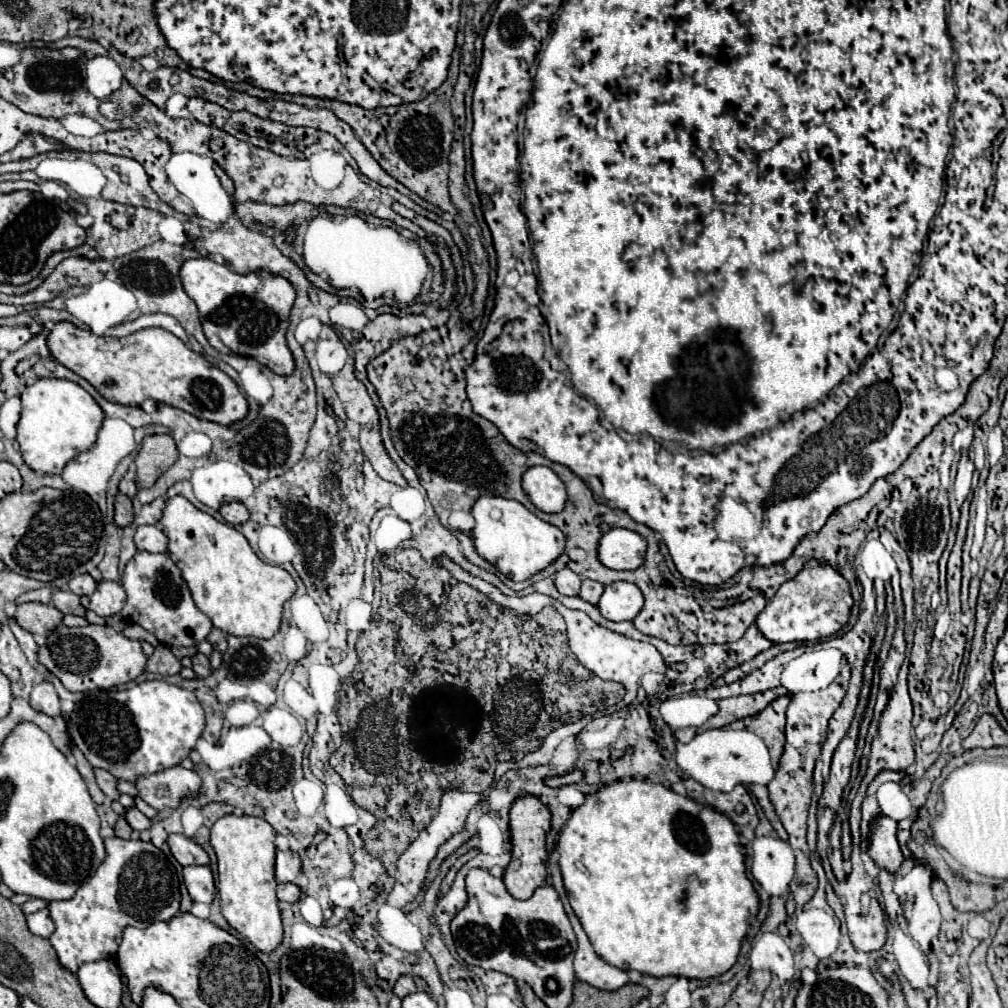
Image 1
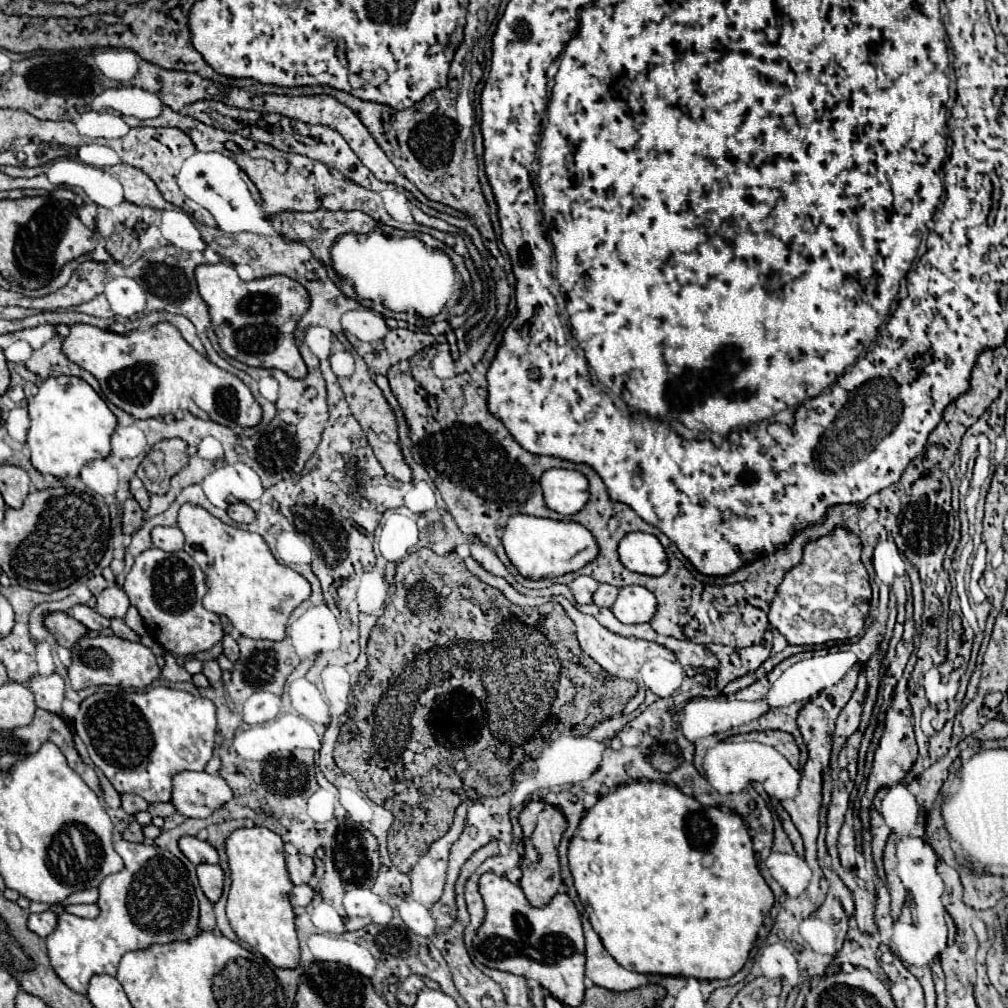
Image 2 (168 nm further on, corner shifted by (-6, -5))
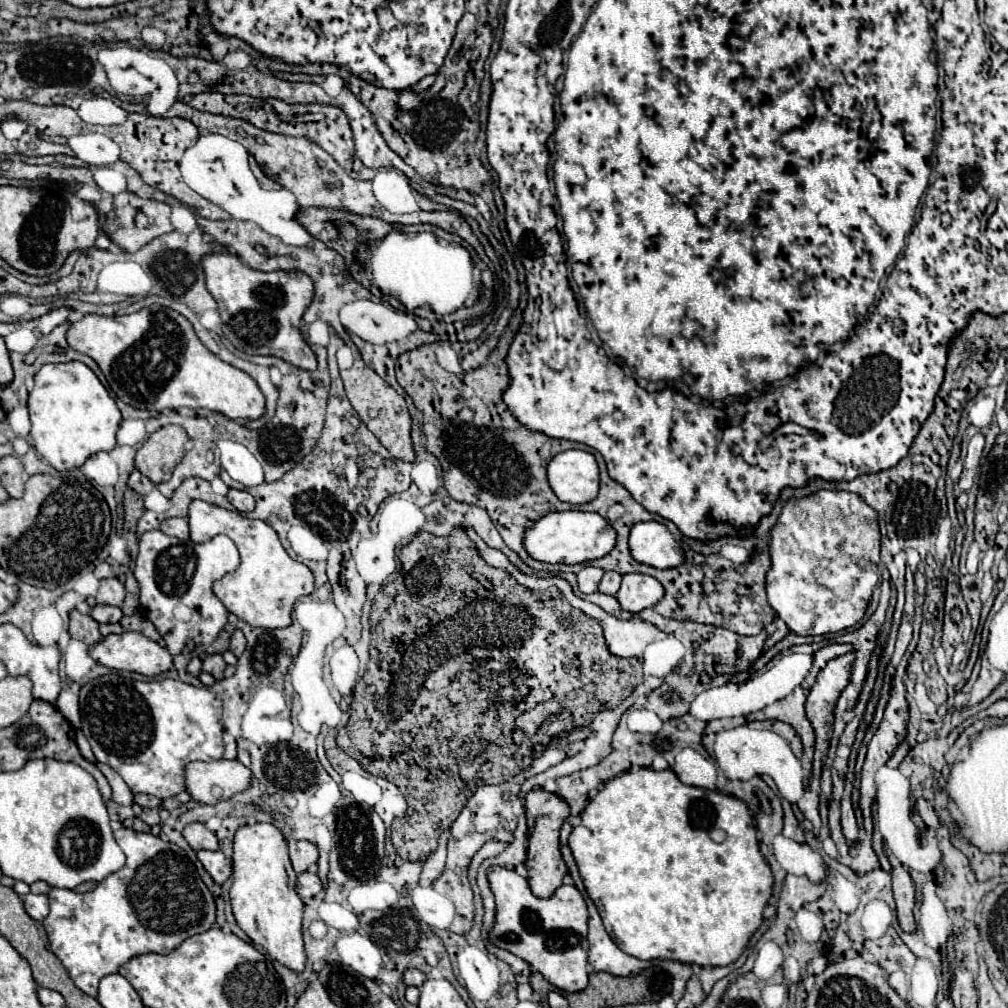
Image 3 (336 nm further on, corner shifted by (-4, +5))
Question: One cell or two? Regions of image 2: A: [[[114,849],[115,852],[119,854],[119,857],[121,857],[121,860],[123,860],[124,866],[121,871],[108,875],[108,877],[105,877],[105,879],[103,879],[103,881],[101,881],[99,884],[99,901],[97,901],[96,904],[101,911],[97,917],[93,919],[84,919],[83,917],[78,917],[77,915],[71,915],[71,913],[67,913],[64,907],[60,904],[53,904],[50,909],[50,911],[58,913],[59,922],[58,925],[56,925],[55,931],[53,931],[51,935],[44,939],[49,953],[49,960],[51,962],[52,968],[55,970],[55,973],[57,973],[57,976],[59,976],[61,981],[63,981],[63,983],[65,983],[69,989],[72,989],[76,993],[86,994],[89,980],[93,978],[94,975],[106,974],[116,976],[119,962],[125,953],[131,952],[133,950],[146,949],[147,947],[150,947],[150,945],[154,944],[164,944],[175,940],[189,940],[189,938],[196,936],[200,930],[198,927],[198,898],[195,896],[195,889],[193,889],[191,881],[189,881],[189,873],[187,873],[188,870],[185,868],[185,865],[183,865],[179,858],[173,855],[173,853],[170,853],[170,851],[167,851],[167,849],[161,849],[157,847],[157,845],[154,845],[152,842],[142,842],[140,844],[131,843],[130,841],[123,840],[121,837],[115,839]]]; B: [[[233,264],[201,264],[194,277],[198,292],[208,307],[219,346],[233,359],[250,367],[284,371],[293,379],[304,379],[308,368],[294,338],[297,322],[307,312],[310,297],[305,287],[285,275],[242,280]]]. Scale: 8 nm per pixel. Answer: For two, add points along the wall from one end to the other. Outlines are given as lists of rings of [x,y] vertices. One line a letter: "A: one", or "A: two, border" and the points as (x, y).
A: one
B: one

